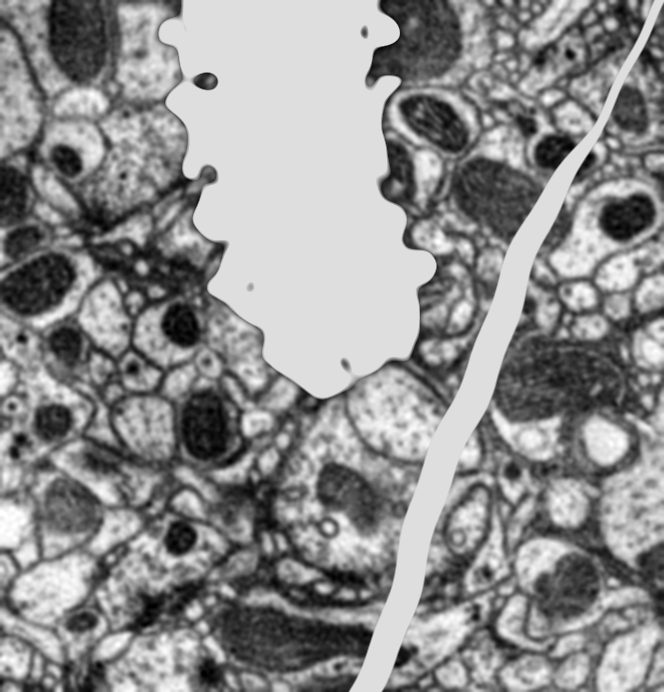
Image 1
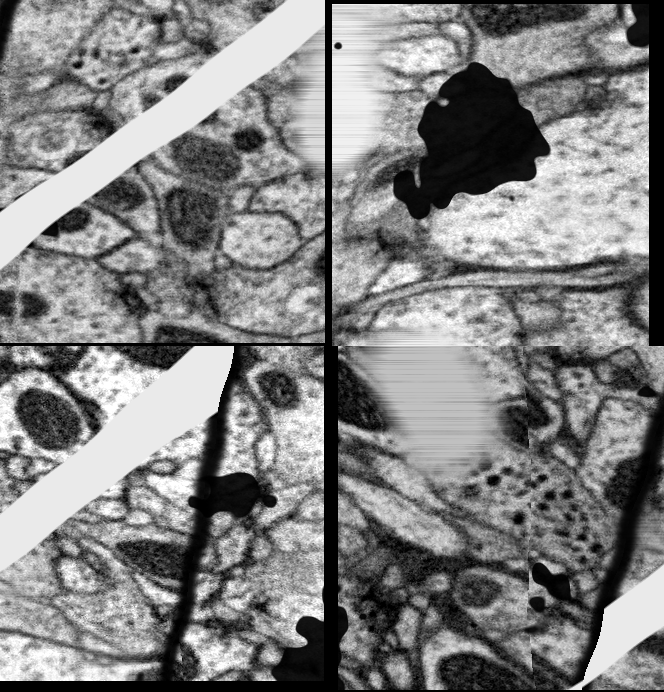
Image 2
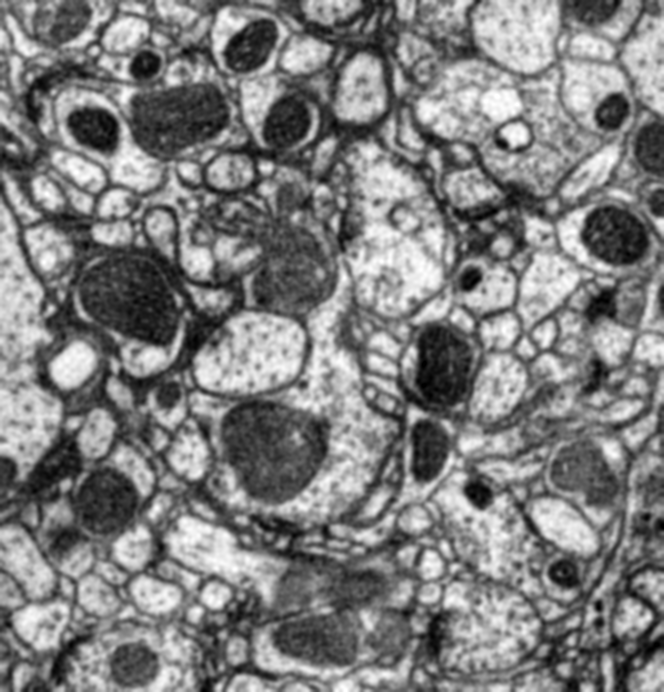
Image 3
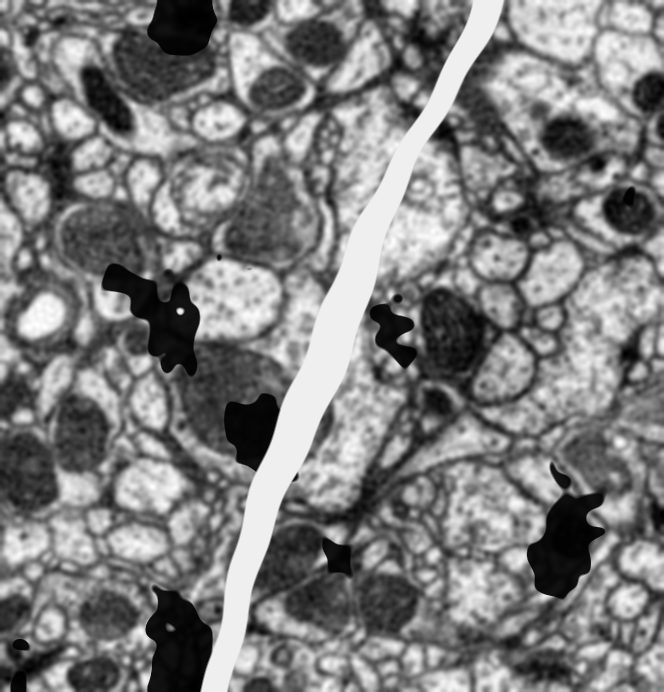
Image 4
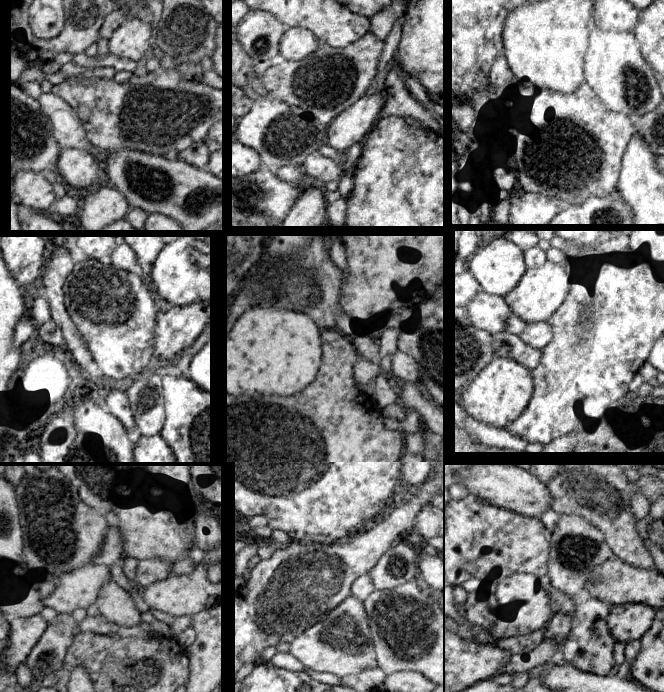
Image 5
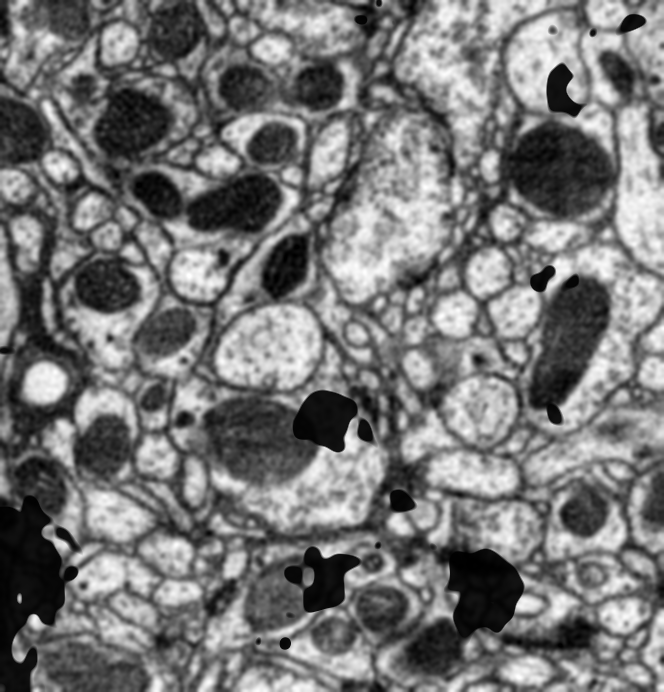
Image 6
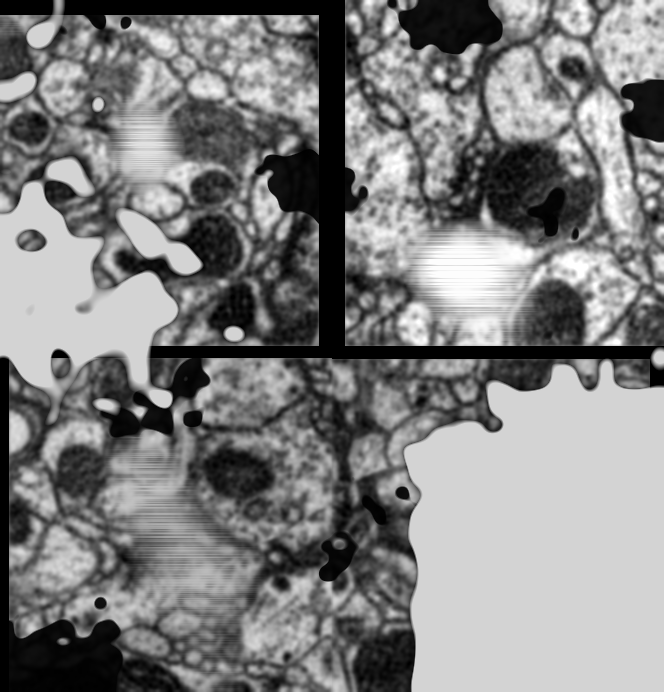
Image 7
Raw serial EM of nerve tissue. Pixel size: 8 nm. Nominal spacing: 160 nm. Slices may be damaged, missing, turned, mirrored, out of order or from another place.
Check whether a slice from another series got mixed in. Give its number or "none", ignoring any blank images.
2

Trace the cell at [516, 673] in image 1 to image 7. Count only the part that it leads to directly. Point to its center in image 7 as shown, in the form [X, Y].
[180, 624]

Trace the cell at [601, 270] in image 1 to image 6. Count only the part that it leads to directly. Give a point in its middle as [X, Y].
[60, 166]

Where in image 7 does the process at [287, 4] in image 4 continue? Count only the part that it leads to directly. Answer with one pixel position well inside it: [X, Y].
[204, 85]

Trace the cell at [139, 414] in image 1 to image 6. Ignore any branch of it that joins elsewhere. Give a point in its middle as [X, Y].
[482, 411]

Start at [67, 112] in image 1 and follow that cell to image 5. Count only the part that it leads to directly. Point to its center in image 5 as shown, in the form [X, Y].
[613, 12]

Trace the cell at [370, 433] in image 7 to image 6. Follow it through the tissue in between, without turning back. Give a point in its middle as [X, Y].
[429, 433]

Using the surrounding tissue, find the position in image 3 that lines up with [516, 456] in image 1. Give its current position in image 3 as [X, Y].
[164, 381]

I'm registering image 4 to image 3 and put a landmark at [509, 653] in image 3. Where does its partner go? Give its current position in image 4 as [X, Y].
[501, 626]

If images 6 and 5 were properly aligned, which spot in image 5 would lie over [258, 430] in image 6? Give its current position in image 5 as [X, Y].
[263, 435]

